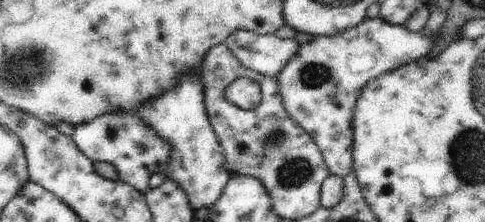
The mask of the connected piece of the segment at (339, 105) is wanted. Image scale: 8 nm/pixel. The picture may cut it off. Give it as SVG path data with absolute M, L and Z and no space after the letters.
M365 17L357 26L333 36L313 37L313 40L300 44L297 52L285 64L278 74L280 95L285 110L297 122L312 141L321 150L324 161L331 175L347 176L352 171L352 150L354 130L352 120L358 96L363 87L370 81L382 77L388 72L397 70L412 62L420 62L432 49L436 34L427 36L419 32L411 32L405 25L394 25L381 17Z

